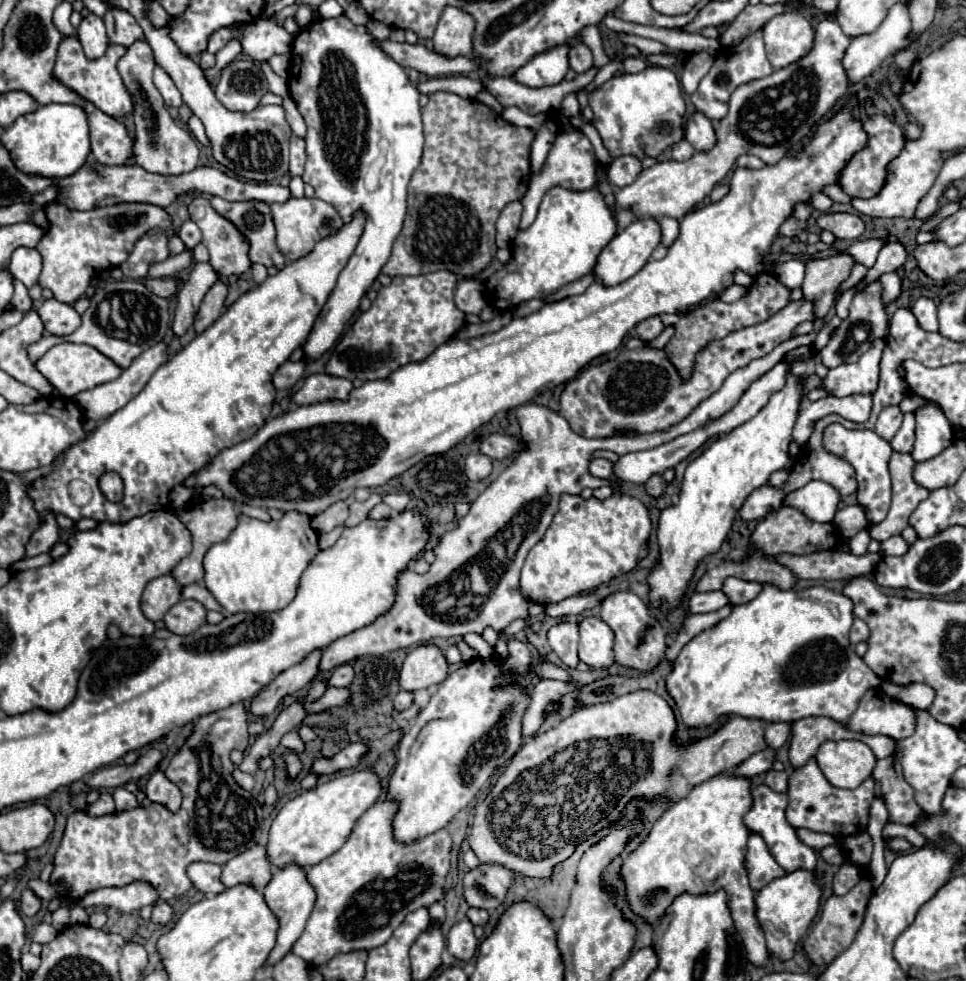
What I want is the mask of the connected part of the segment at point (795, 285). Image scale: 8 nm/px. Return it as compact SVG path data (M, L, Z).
M785 261L785 263L777 265L775 275L789 289L799 289L803 283L803 275L805 275L805 263L803 261Z

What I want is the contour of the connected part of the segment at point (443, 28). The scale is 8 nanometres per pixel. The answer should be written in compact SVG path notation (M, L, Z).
M445 7L437 31L433 35L433 49L447 57L473 51L475 19L457 7Z

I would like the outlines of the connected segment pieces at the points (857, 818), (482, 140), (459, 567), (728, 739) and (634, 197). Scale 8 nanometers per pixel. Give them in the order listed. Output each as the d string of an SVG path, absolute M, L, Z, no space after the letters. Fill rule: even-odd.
M811 759L803 767L795 769L789 777L789 805L787 805L787 821L795 829L811 829L819 833L831 833L835 837L849 837L855 833L863 833L869 823L869 809L875 799L875 781L869 777L857 789L839 789L833 787L817 767L817 761Z
M455 93L429 95L429 103L421 109L421 113L425 135L423 159L409 181L407 217L399 237L393 243L393 251L383 267L383 273L397 277L447 269L463 279L479 279L479 273L497 253L495 221L501 209L507 203L521 199L527 191L531 179L529 151L535 139L535 131L511 125L503 121L491 107L475 99L463 99Z
M817 319L815 329L807 335L793 335L791 339L783 341L777 345L769 355L753 359L747 367L741 367L733 371L721 385L719 391L715 391L709 399L705 399L687 419L681 423L669 427L667 431L657 431L657 433L647 433L647 435L625 435L625 437L609 437L609 439L587 439L571 431L569 423L565 417L561 417L557 411L539 405L539 403L527 403L515 409L517 423L521 427L523 441L527 445L527 451L519 453L517 459L473 501L467 517L463 517L457 525L457 529L445 533L441 543L433 549L435 551L435 563L425 575L417 575L413 571L401 573L399 575L399 587L397 587L397 601L395 605L379 617L373 625L367 625L363 629L357 629L331 645L323 649L321 661L319 661L319 671L329 673L339 665L345 665L357 657L363 655L385 655L397 649L407 649L407 647L417 647L425 641L439 639L439 637L463 637L467 633L481 633L485 627L493 627L497 633L503 633L515 619L527 615L527 599L521 595L521 585L519 585L519 573L523 567L523 561L529 553L529 549L541 541L545 535L547 527L553 521L553 515L559 509L559 497L569 493L569 495L579 495L585 487L601 487L609 485L614 479L600 479L593 477L589 473L589 463L595 450L611 450L619 456L630 452L653 449L659 447L679 435L685 435L689 431L695 431L697 427L721 417L727 413L735 401L743 395L747 385L755 381L755 377L763 375L771 365L779 363L785 353L789 353L795 347L801 345L813 345L819 331L823 329L825 321ZM523 511L523 541L511 559L509 565L499 563L491 553L489 553L489 541L503 531L511 519ZM473 565L485 565L487 569L487 583L489 583L489 593L485 597L475 595L471 591L471 579L469 579L469 569Z
M633 691L629 695L621 695L621 697L615 697L613 701L607 701L607 703L599 703L599 705L593 705L593 707L583 707L579 711L575 711L573 715L569 715L567 719L563 719L559 725L551 727L549 731L541 731L533 737L527 739L527 743L513 755L513 759L509 761L509 765L505 767L505 771L501 773L501 777L497 779L497 783L493 785L493 789L489 791L487 799L477 805L477 811L475 811L475 819L473 819L473 827L471 827L471 835L469 835L469 845L471 849L475 851L475 855L479 857L481 863L489 863L489 865L503 865L505 869L513 871L513 873L521 873L521 875L527 875L527 877L549 877L553 867L561 861L565 861L573 851L575 847L585 841L587 837L591 837L593 833L597 833L599 829L607 827L611 821L617 821L621 817L621 809L625 807L625 803L633 797L645 797L645 799L653 799L657 795L661 797L669 797L673 801L679 801L681 797L685 797L695 785L699 783L705 783L709 781L711 777L719 775L719 773L725 773L725 771L731 771L735 769L737 765L741 765L745 759L749 759L753 753L759 753L765 749L765 735L763 735L763 721L759 719L745 719L745 717L737 717L733 715L717 733L713 733L711 737L707 739L701 739L693 745L689 745L687 749L683 747L677 747L671 743L671 735L675 731L675 715L673 715L673 709L667 705L667 701L663 697L659 697L657 693L653 691Z
M823 19L815 27L815 41L811 51L799 61L773 71L767 77L739 85L729 99L729 113L717 123L717 143L709 151L697 151L687 161L659 161L627 187L615 191L615 201L623 209L633 209L637 217L673 217L681 219L695 209L715 185L719 185L731 171L735 159L743 153L757 155L767 165L779 163L811 133L815 123L841 99L849 85L841 57L849 45L835 19Z

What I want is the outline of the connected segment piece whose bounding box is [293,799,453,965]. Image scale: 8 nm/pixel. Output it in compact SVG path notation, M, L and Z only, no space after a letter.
M383 799L375 803L357 821L351 837L339 851L335 851L321 863L311 865L307 869L307 879L311 881L311 885L315 885L317 901L303 935L293 945L293 953L303 957L309 965L325 965L339 953L375 949L383 945L391 937L391 933L403 923L407 911L429 907L431 903L443 899L445 877L451 867L451 847L453 847L449 831L439 829L433 835L427 835L413 843L399 843L393 839L393 819L397 811L399 803L395 799Z

